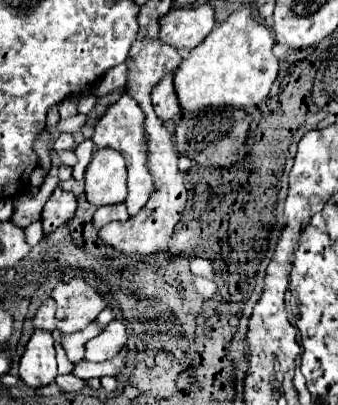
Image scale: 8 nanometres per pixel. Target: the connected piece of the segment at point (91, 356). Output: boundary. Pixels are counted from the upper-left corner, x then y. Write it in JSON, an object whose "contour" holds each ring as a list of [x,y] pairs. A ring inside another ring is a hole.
{"contour":[[[114,319],[104,327],[104,331],[98,337],[90,339],[84,345],[84,359],[94,361],[94,363],[108,361],[114,355],[118,355],[118,351],[126,345],[126,341],[128,341],[128,333],[126,333],[124,323]]]}

